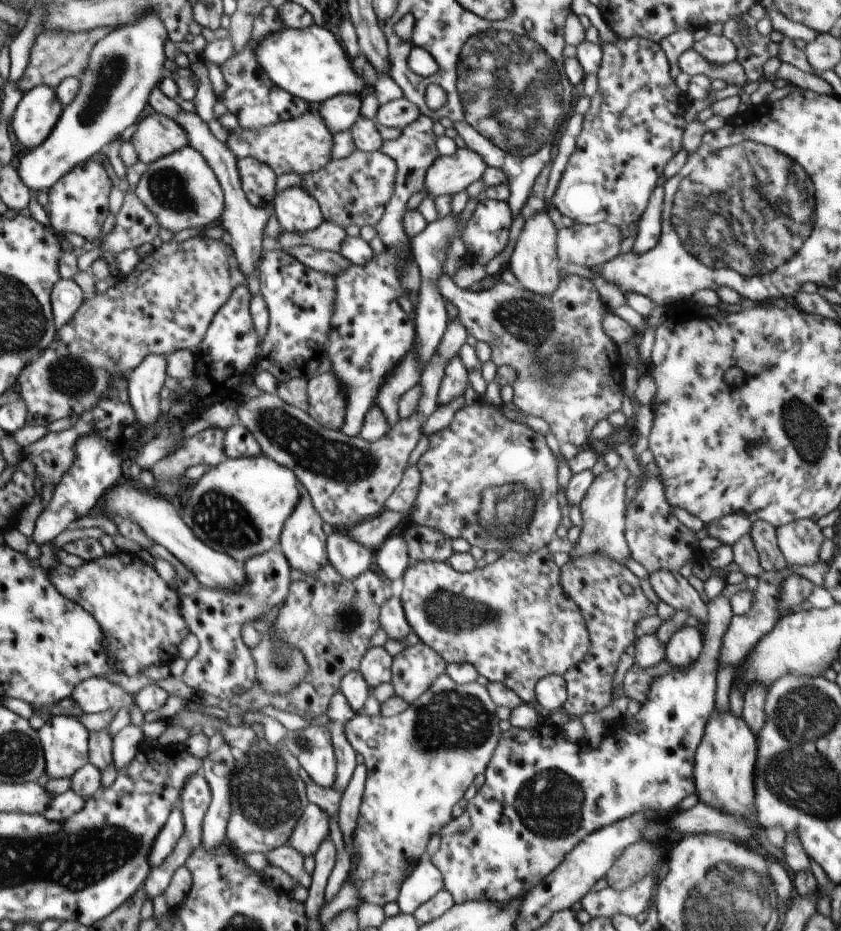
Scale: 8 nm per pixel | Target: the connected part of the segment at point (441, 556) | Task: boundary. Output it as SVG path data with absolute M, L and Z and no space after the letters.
M417 525L407 528L402 534L411 564L420 561L446 563L454 553L452 539L438 529Z

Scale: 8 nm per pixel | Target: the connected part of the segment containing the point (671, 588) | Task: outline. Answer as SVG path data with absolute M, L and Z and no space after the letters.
M657 570L649 576L650 584L659 600L669 604L675 611L688 611L700 619L700 626L707 623L707 608L698 591L680 573Z

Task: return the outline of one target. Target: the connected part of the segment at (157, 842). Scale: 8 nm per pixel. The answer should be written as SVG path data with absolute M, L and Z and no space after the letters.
M178 799L174 802L172 812L166 824L160 829L148 853L148 864L151 868L159 867L174 850L178 839L182 836L185 824L183 821L182 804Z

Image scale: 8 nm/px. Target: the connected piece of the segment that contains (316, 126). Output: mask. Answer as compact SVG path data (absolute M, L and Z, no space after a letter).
M306 111L298 118L277 122L259 131L240 130L231 134L228 147L238 159L256 157L278 174L296 172L307 175L324 168L333 158L333 134L320 114Z

